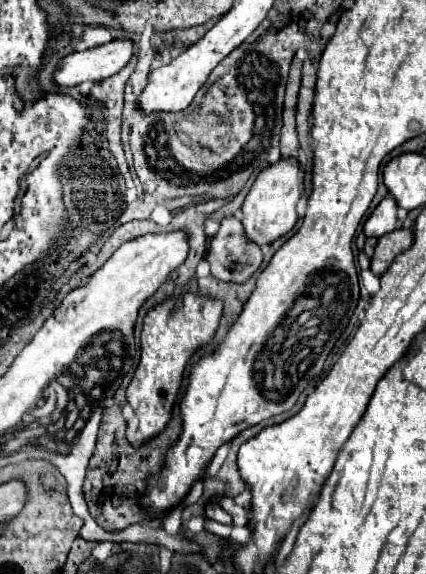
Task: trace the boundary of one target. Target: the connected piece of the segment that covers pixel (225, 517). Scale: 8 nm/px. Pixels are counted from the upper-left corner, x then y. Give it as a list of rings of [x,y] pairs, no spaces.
[[[208,503],[206,509],[204,509],[204,515],[208,519],[214,519],[218,523],[224,523],[224,525],[232,525],[232,517],[218,505],[218,503]]]

